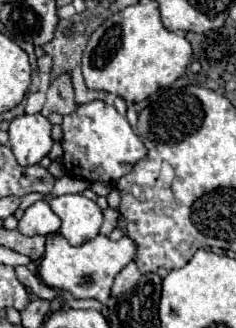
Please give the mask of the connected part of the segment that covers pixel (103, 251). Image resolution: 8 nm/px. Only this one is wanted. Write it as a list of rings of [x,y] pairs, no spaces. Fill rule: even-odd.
[[[49,234],[45,256],[39,264],[39,276],[47,286],[71,292],[75,298],[95,298],[99,302],[107,302],[115,276],[127,262],[133,260],[133,254],[135,244],[127,236],[111,242],[107,236],[99,234],[83,246],[71,246],[61,234]]]

